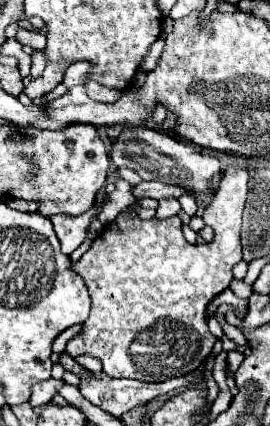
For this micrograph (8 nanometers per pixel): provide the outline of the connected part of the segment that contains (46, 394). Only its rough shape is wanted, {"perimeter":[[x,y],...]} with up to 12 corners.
{"perimeter":[[48,378],[34,384],[30,404],[46,406],[64,380]]}

